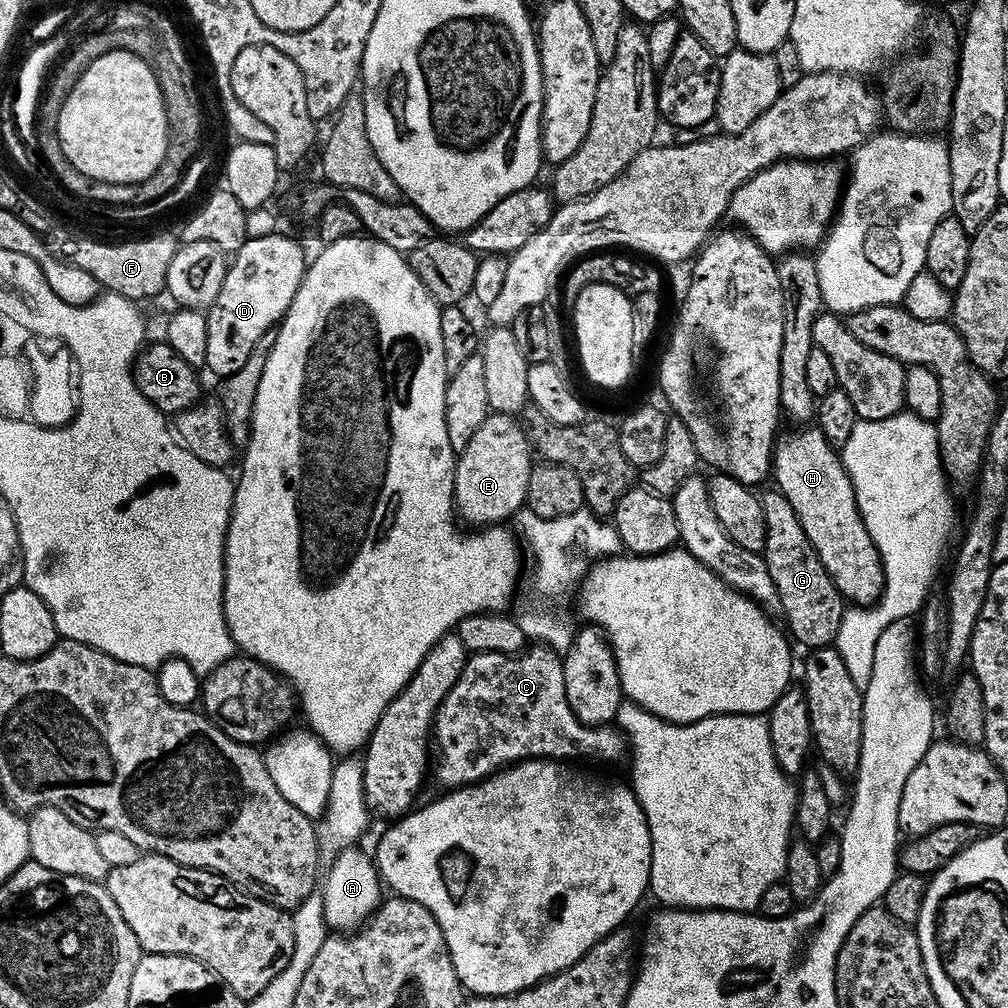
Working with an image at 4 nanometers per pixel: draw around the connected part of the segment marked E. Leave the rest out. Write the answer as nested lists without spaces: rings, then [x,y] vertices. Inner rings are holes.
[[[492,412],[456,457],[452,502],[457,517],[468,526],[500,526],[508,522],[519,508],[525,507],[533,467],[534,453],[523,423],[505,412]]]

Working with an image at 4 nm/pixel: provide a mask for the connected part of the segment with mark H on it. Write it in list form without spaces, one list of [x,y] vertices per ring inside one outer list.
[[[815,426],[801,427],[793,436],[781,435],[774,445],[774,480],[775,476],[775,487],[788,499],[790,506],[794,506],[794,514],[798,514],[802,530],[806,530],[806,538],[810,538],[822,566],[826,566],[826,574],[830,574],[840,595],[856,606],[876,603],[884,592],[884,567],[874,546],[874,538],[870,538],[858,510],[854,486],[837,449],[828,443],[828,439]]]

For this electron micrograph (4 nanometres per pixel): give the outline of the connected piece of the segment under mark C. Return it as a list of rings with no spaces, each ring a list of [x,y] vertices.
[[[547,646],[525,647],[524,651],[507,656],[501,652],[474,652],[464,664],[458,682],[442,698],[432,721],[434,737],[434,776],[441,789],[462,788],[493,776],[509,764],[522,760],[571,761],[571,756],[593,756],[596,760],[620,760],[626,756],[624,733],[615,726],[590,728],[570,710],[566,702],[564,662]]]

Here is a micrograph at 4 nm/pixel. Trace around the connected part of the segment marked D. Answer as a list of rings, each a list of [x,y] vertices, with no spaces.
[[[283,234],[247,239],[234,253],[228,265],[226,278],[222,282],[222,290],[218,290],[218,298],[214,298],[214,302],[206,310],[208,329],[204,364],[216,375],[216,378],[229,376],[234,374],[234,370],[240,369],[254,350],[258,338],[262,338],[262,334],[273,331],[274,326],[279,325],[285,312],[294,302],[294,294],[298,294],[298,286],[304,280],[305,271],[306,256],[304,260],[303,246]]]

